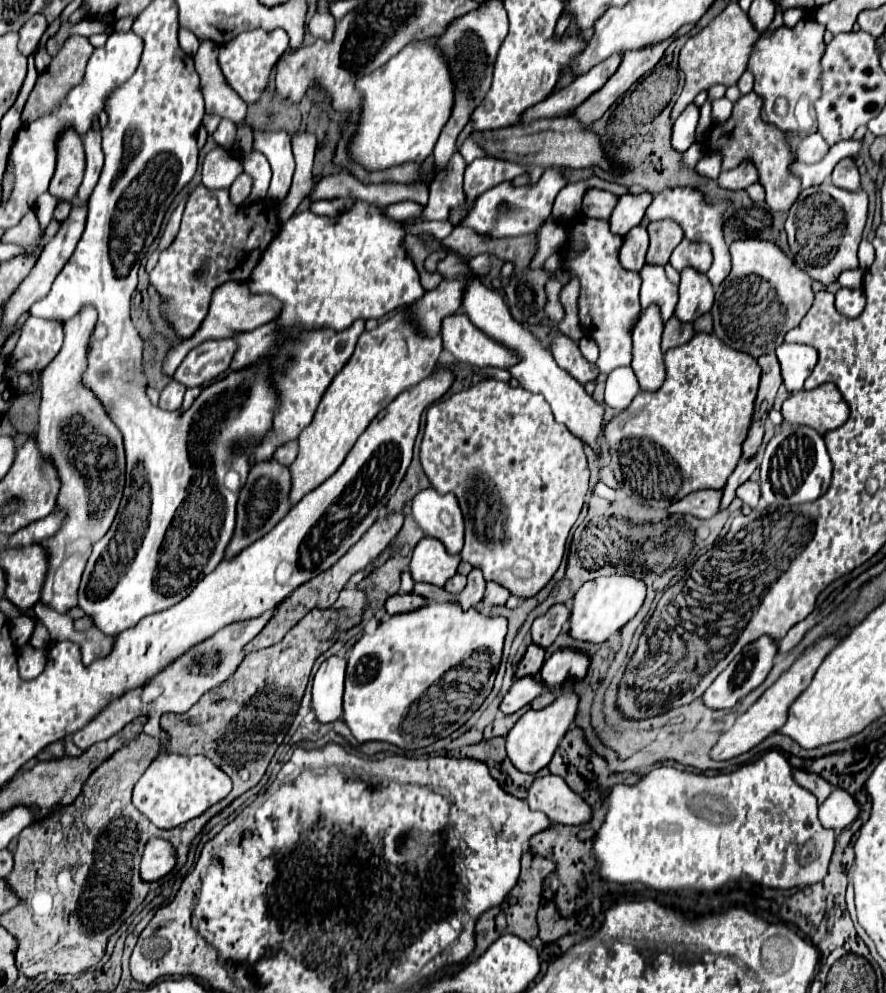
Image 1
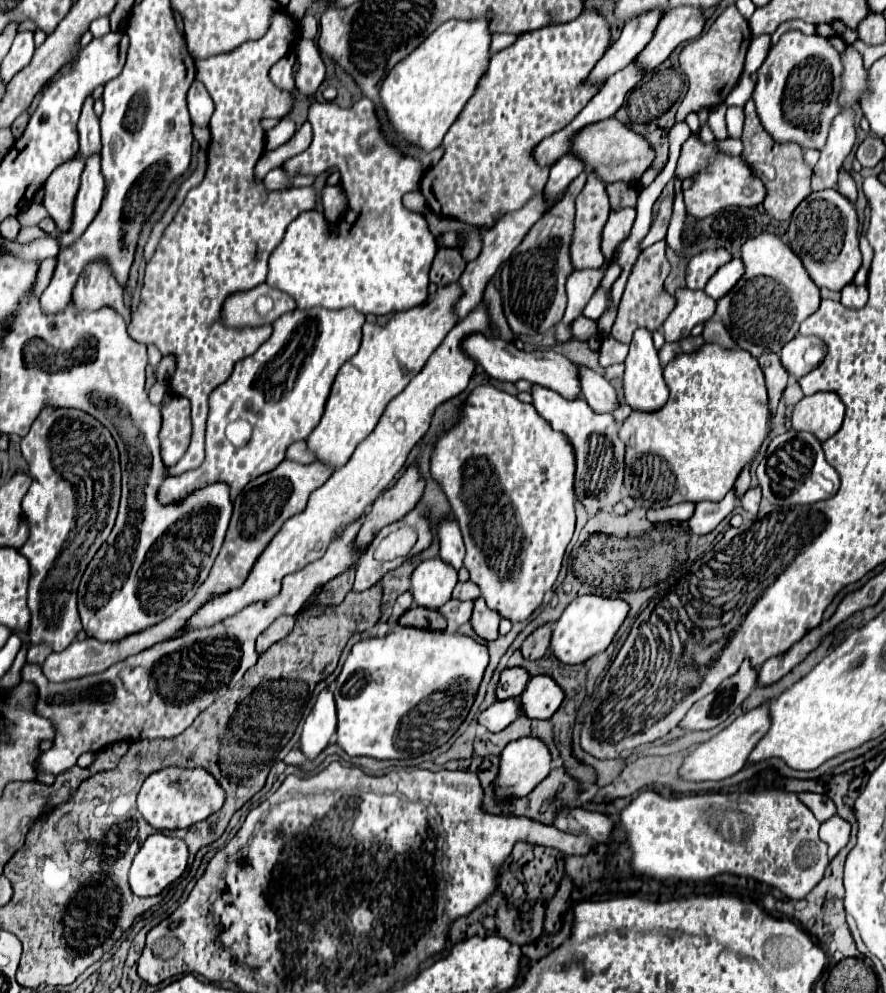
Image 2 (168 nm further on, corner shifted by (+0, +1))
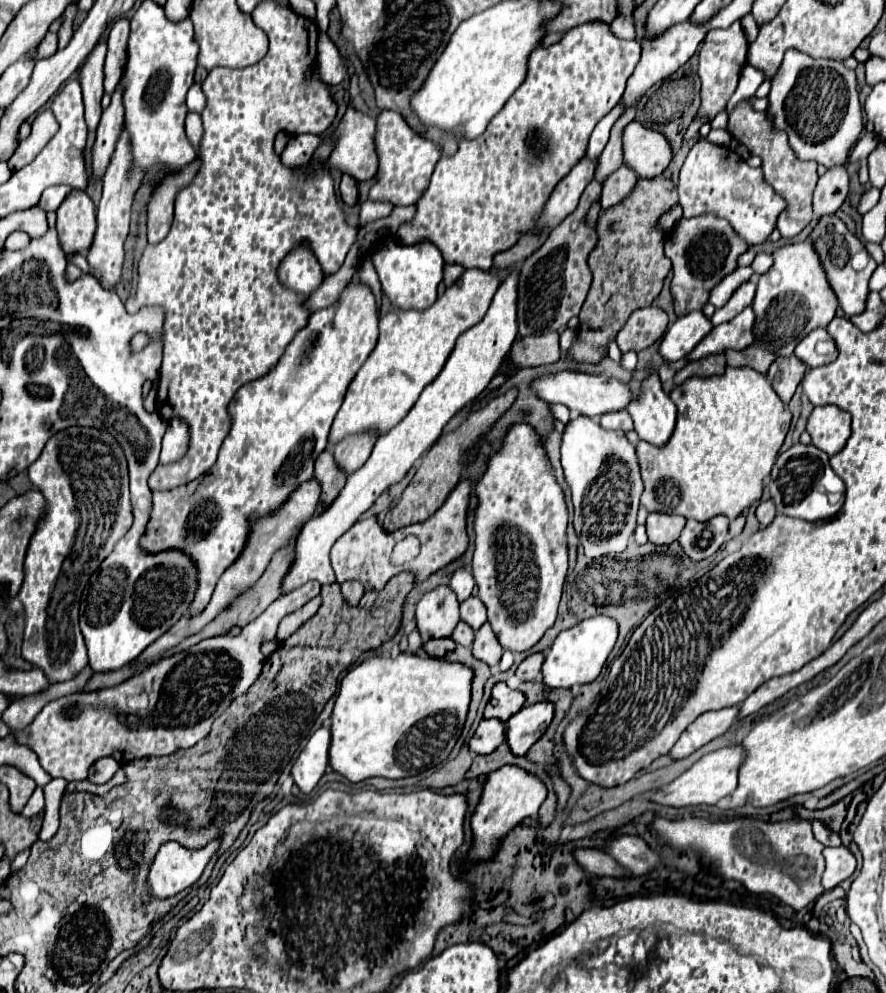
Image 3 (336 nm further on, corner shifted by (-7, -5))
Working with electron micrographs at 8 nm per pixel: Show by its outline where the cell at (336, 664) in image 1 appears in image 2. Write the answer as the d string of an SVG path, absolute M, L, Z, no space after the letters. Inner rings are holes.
M326 689L320 693L314 709L310 711L304 723L298 749L306 755L308 761L312 761L332 741L334 731L336 731L336 705L332 693Z

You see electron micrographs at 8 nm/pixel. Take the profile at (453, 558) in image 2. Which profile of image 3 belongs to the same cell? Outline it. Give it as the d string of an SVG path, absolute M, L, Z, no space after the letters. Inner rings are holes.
M459 567L459 569L453 571L453 577L451 577L449 587L453 587L453 591L457 593L457 599L459 601L465 601L471 595L473 585L475 585L475 581L473 581L473 575L471 575L469 569Z

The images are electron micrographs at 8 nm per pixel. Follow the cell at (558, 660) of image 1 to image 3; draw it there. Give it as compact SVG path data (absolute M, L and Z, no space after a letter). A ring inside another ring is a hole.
M539 701L525 705L507 721L507 743L515 755L523 755L529 747L547 731L553 721L555 705L551 701Z

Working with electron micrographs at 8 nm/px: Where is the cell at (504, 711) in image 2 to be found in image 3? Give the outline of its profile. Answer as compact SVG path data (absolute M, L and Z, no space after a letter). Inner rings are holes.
M483 719L477 727L477 733L471 737L469 747L473 753L485 755L495 751L505 741L505 737L505 723L501 723L499 719Z

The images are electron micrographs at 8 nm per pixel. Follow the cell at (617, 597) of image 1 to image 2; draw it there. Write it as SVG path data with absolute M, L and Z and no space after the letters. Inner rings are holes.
M596 595L576 597L562 613L562 617L552 627L550 653L564 665L580 665L590 657L602 653L610 643L618 627L628 615L628 603L620 599L606 599Z

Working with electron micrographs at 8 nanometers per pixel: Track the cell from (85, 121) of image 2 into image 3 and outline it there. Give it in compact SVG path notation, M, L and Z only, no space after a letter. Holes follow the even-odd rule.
M97 43L95 51L85 59L79 79L83 89L83 101L85 101L85 121L87 129L95 131L101 121L101 97L103 97L103 63L105 63L105 43Z

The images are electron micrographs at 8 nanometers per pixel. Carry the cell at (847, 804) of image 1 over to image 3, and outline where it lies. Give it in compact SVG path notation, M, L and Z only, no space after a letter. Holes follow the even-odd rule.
M845 845L825 847L823 855L825 855L825 861L827 861L827 869L823 873L823 887L825 889L831 889L831 887L839 885L857 867L857 859L855 859L853 851Z

